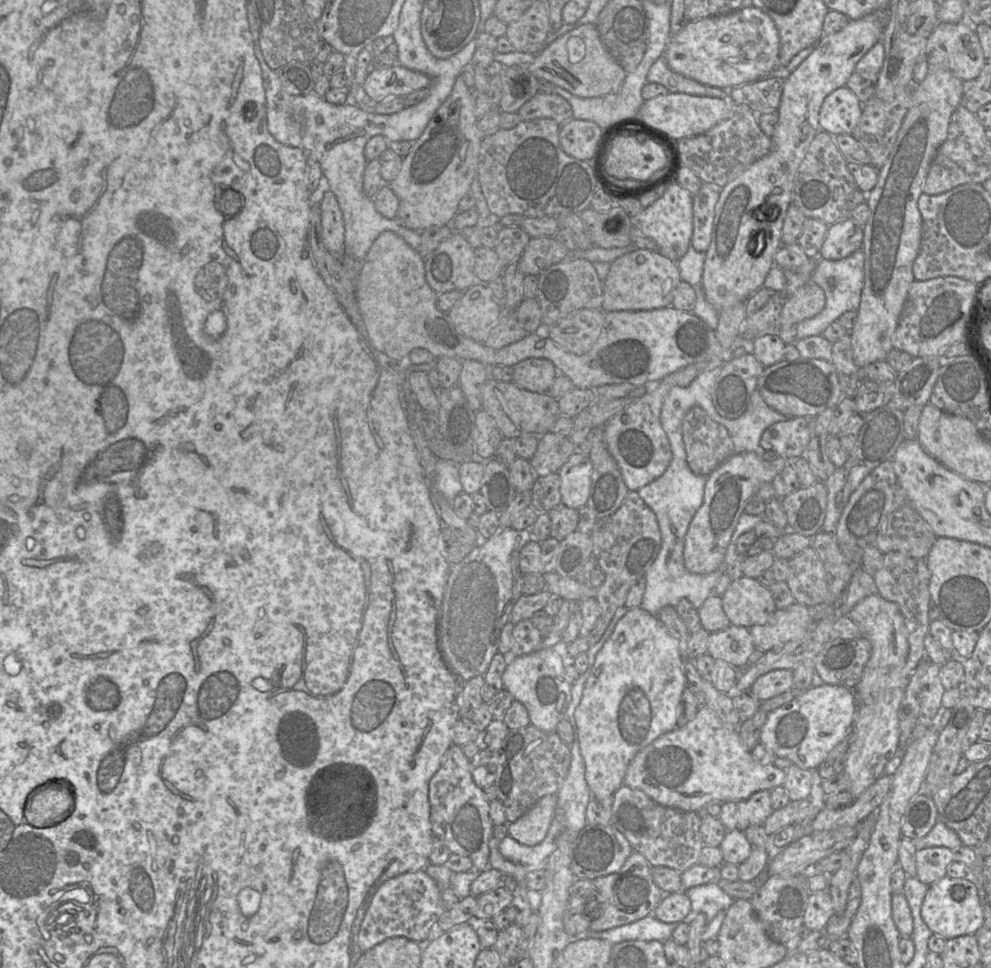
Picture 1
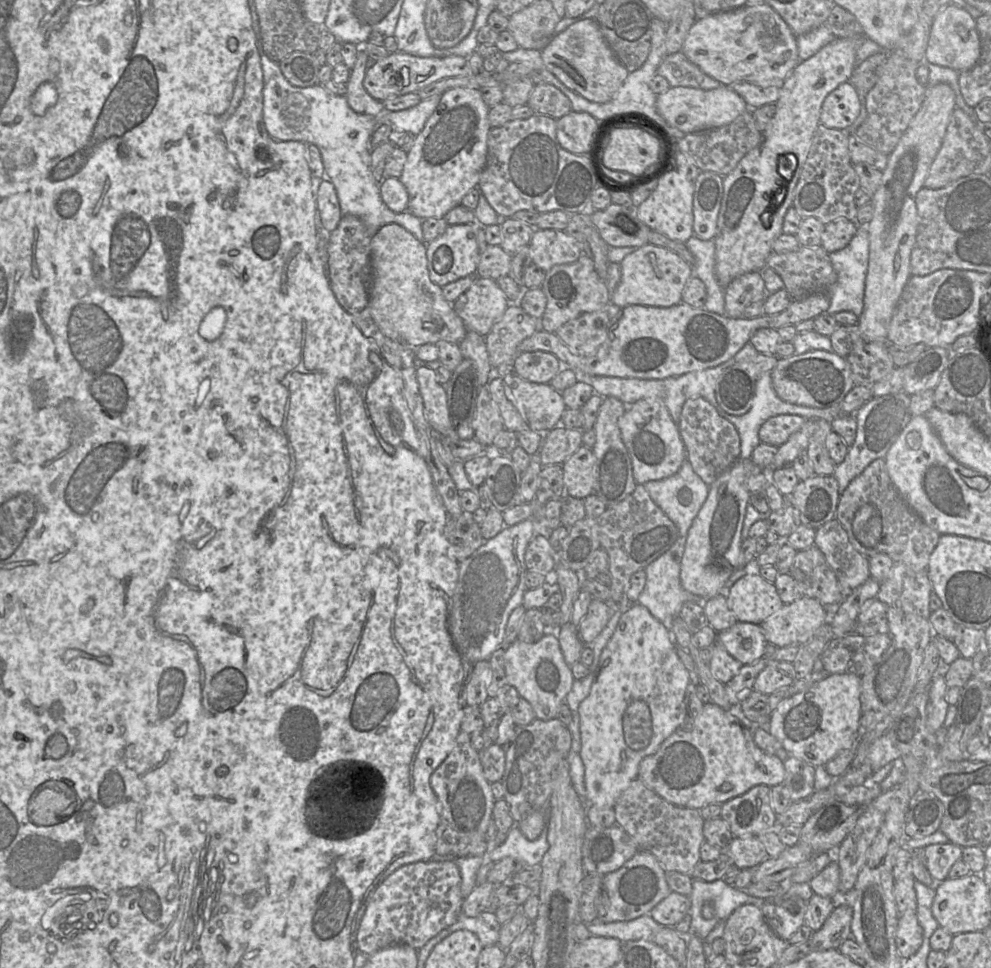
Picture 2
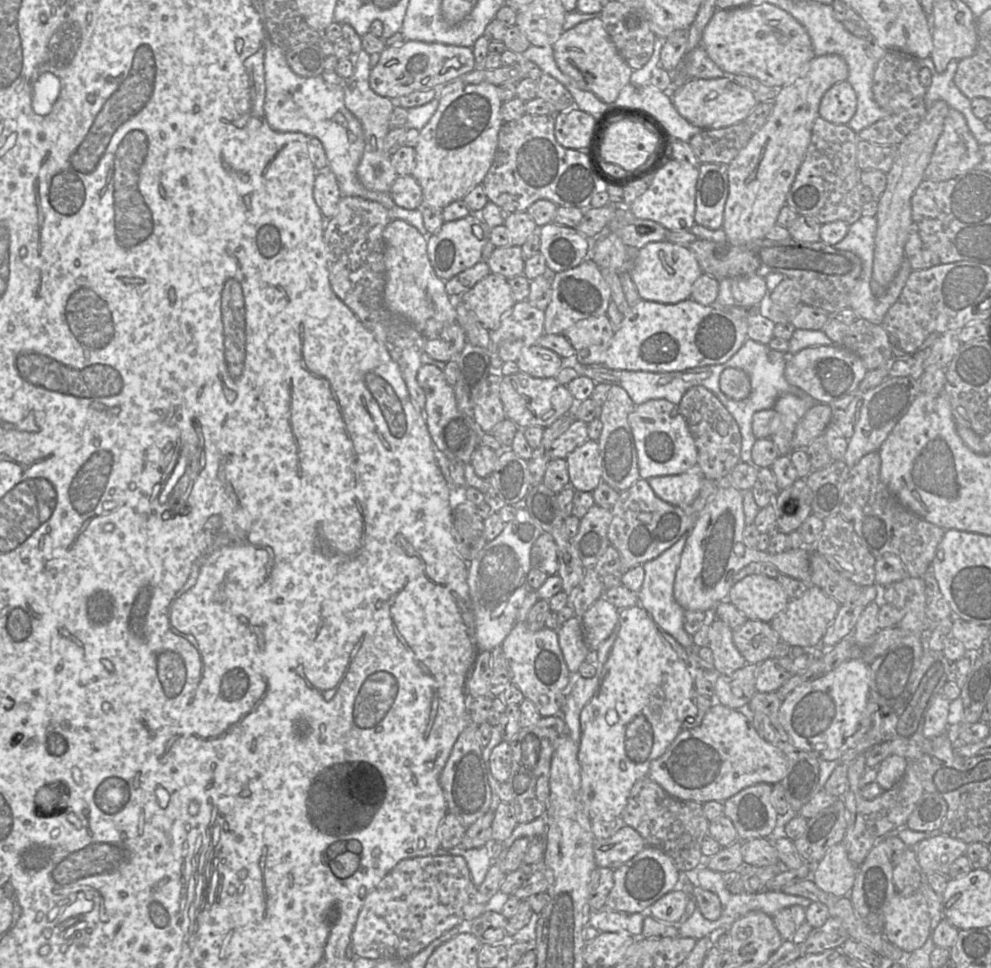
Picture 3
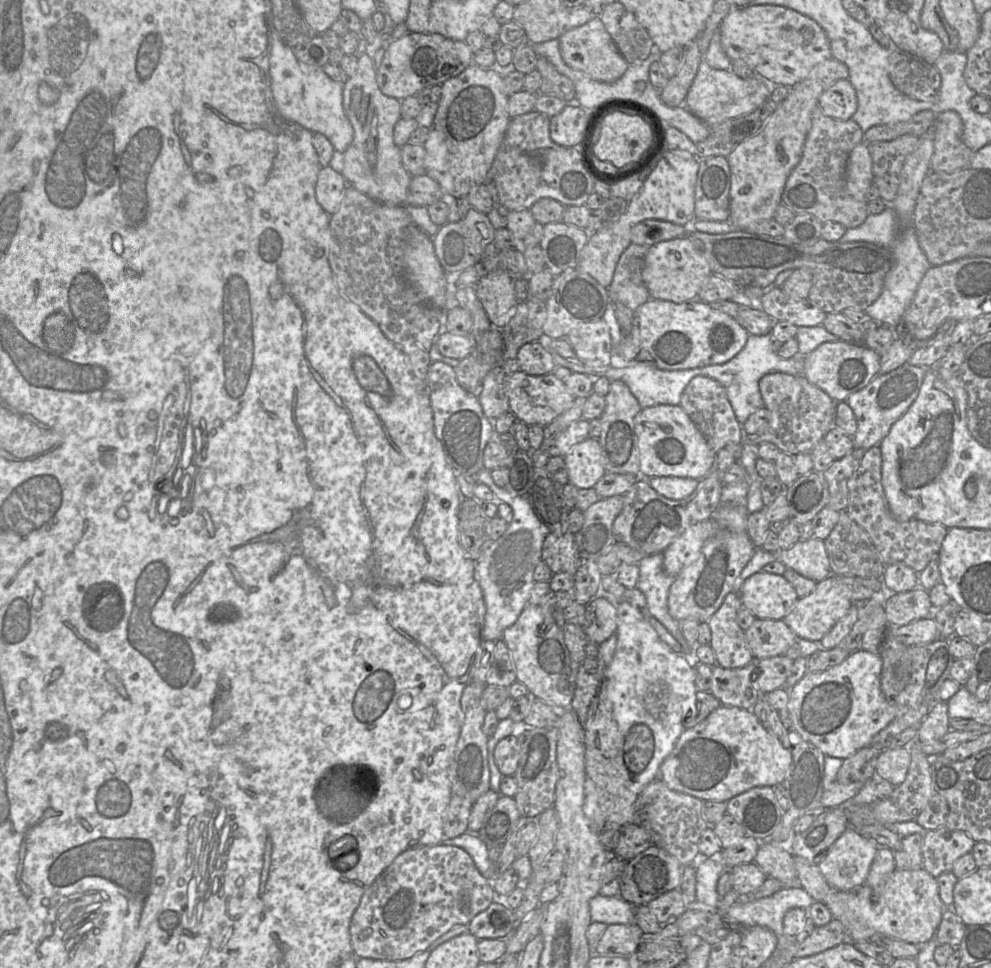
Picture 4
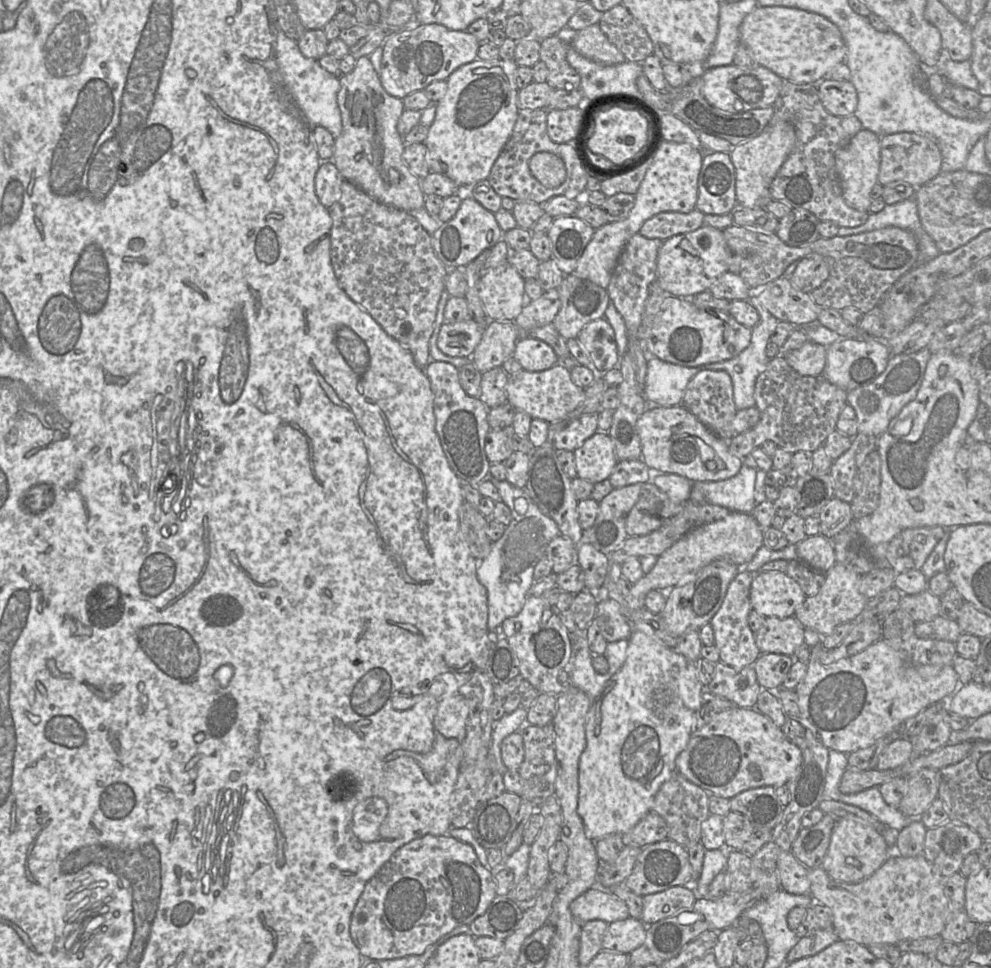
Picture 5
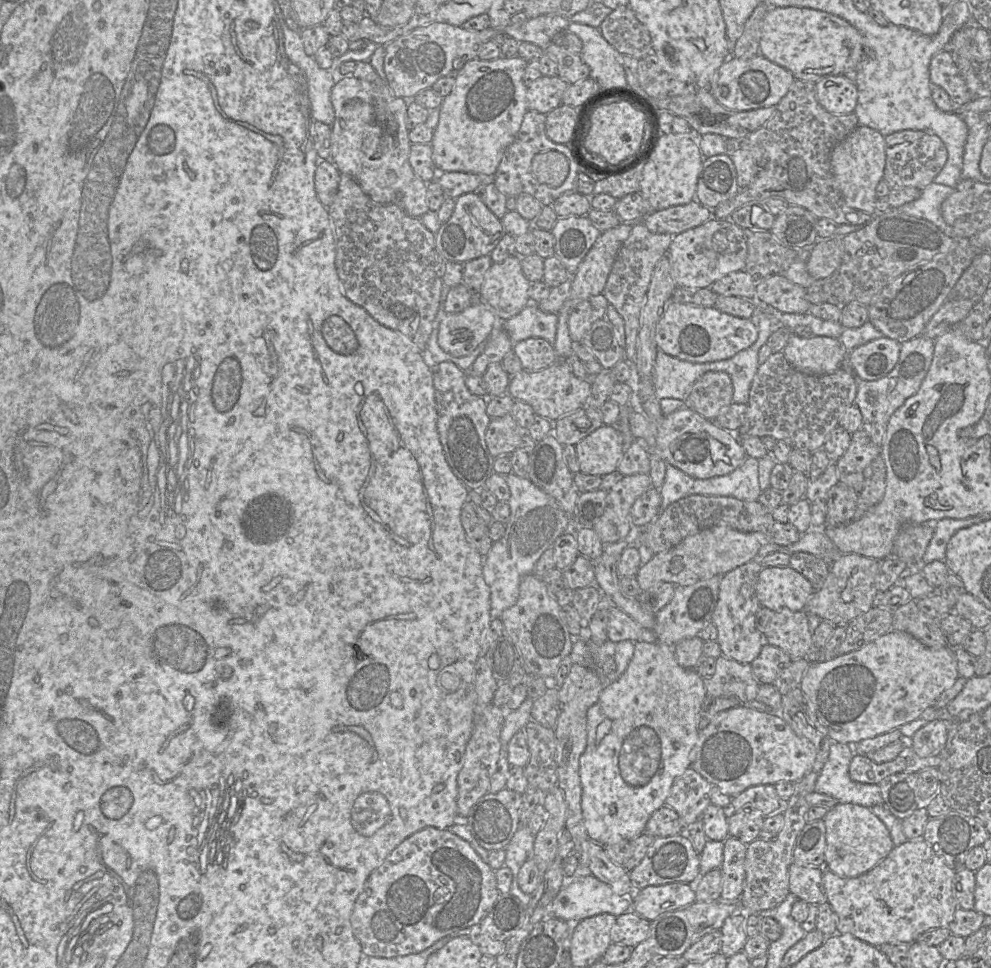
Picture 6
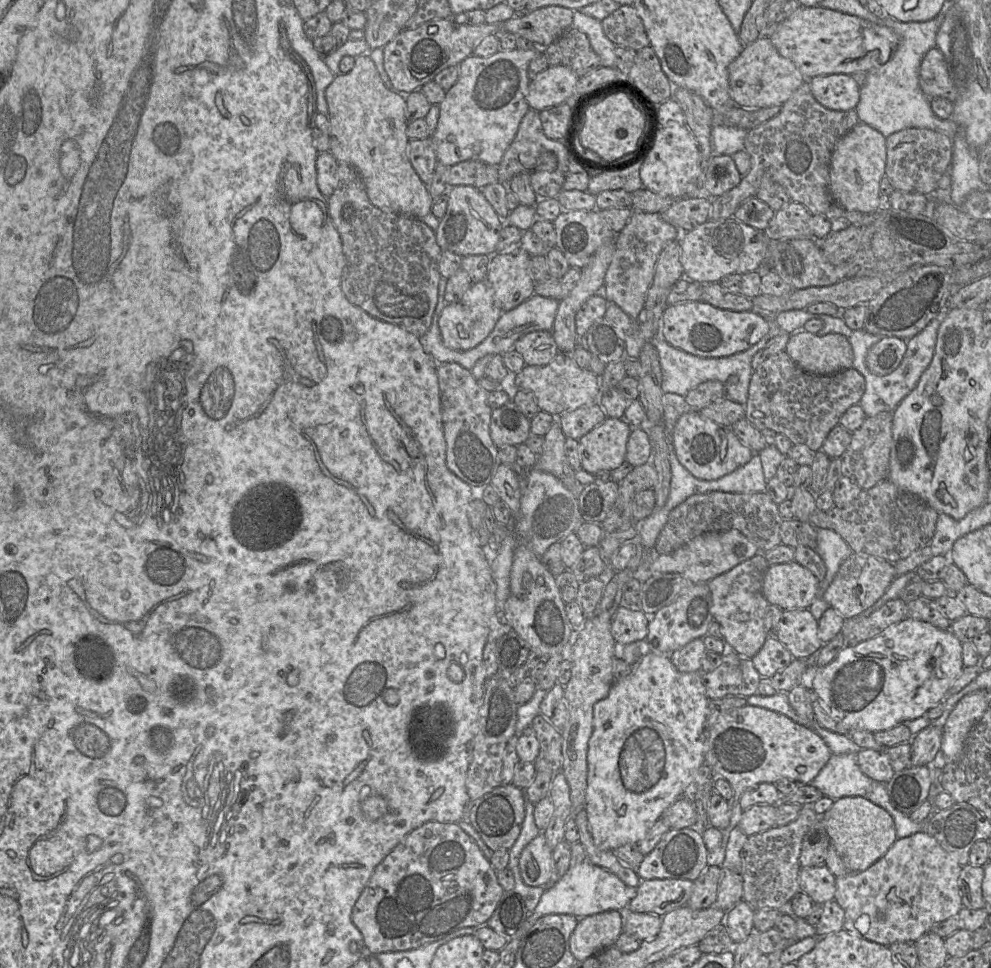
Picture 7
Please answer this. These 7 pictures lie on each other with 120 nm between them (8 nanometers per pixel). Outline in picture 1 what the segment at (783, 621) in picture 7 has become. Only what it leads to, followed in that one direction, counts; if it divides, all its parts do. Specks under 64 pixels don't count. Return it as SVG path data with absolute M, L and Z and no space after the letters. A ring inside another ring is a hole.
M733 626L711 633L707 653L714 660L724 660L734 668L744 668L755 651L752 635L748 628Z

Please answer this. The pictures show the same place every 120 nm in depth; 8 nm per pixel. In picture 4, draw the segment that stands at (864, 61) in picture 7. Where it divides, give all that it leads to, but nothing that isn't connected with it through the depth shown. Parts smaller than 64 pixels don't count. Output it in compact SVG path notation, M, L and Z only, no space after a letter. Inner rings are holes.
M754 5L733 8L719 27L721 45L733 62L743 61L772 86L793 87L820 63L831 59L829 39L813 19L780 5Z

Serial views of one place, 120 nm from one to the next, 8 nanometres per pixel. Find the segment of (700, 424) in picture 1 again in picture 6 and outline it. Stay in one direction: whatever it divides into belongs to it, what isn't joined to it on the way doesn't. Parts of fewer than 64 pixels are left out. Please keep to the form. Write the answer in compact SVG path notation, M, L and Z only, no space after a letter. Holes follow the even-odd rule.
M726 372L703 374L684 400L684 406L708 420L715 420L722 410L733 403L733 383Z

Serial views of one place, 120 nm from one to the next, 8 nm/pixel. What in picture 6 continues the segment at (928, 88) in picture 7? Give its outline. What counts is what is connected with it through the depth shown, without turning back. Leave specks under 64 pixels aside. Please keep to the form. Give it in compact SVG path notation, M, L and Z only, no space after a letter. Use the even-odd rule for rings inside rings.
M942 50L932 57L930 62L930 81L932 86L939 86L947 92L955 107L965 106L973 99L949 50Z

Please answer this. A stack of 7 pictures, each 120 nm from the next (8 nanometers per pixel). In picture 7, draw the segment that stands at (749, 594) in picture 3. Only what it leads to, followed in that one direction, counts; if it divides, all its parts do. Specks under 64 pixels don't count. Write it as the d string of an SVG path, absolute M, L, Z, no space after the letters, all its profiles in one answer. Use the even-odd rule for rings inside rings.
M795 561L770 565L763 580L769 604L784 610L808 609L818 596L820 581Z

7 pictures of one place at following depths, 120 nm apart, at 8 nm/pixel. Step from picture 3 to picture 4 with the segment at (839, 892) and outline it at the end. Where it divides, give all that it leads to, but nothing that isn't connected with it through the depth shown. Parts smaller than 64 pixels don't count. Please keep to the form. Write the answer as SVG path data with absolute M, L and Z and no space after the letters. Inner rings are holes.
M849 826L833 843L818 864L827 883L841 891L852 891L865 884L879 846Z

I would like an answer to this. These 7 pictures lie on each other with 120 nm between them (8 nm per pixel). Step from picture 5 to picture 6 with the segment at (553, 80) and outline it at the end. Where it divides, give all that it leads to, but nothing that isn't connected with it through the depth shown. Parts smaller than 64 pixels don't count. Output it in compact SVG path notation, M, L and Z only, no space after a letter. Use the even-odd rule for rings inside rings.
M563 30L543 49L557 63L557 76L570 85L590 77L590 68L581 57L582 47L576 34Z

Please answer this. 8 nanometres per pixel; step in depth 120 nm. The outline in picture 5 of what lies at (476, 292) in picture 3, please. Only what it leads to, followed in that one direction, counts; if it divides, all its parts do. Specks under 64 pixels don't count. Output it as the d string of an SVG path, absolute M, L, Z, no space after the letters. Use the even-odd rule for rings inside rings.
M508 262L483 271L478 293L488 321L514 321L526 304L525 279Z

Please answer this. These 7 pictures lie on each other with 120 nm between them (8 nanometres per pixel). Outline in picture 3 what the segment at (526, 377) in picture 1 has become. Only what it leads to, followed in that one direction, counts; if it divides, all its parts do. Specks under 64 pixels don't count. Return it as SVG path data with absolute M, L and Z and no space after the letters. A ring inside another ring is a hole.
M538 344L523 348L516 363L519 371L535 378L556 377L562 369L562 358Z

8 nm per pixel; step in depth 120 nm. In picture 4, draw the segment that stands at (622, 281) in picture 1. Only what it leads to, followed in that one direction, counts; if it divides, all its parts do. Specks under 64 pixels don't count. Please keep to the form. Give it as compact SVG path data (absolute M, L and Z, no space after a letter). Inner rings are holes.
M686 236L650 246L645 255L642 270L642 279L650 297L674 303L698 298L698 293L711 275L712 272L706 258Z

